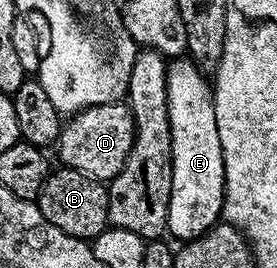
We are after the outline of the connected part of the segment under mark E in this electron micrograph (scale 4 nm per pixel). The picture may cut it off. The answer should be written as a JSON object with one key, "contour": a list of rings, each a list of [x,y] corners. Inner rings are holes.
{"contour":[[[176,57],[168,63],[166,89],[172,142],[172,184],[168,210],[169,236],[187,241],[197,239],[221,222],[224,209],[224,158],[214,113],[213,88],[191,59]]]}

